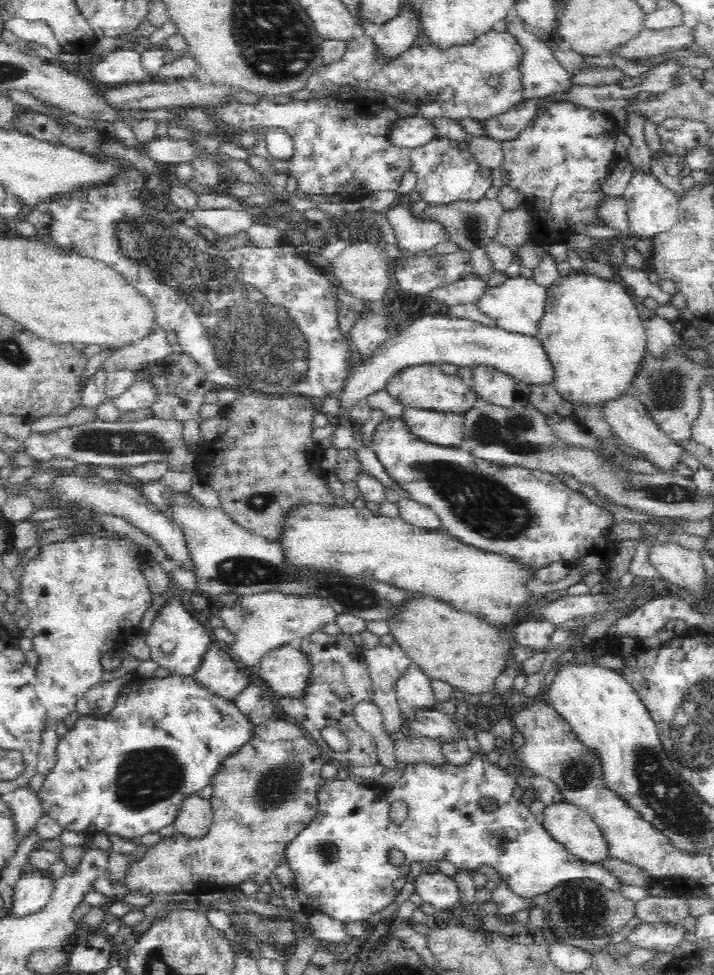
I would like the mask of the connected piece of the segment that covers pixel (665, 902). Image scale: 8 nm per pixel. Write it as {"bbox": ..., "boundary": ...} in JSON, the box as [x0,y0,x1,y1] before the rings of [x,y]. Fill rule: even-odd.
{"bbox":[633,895,689,923],"boundary":[[[648,895],[634,904],[633,917],[642,923],[678,923],[689,914],[686,901],[678,896]]]}

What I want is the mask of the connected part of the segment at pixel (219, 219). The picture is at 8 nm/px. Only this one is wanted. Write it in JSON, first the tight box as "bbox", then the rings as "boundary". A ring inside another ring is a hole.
{"bbox":[190,208,253,238],"boundary":[[[196,208],[190,214],[198,227],[212,230],[224,238],[236,236],[241,231],[247,231],[253,223],[248,214],[229,209],[203,210]]]}

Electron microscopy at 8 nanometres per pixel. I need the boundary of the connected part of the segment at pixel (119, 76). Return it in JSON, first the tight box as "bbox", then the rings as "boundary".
{"bbox":[91,47,146,85],"boundary":[[[123,47],[108,51],[91,70],[96,79],[105,85],[127,85],[146,80],[141,67],[141,54]]]}

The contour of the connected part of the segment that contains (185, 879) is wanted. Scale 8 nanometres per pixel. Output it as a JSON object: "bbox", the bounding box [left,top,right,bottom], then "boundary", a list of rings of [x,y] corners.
{"bbox":[120,716,326,896],"boundary":[[[274,716],[268,718],[268,720],[262,722],[262,724],[256,725],[256,737],[254,740],[250,740],[246,746],[240,748],[240,752],[236,752],[234,756],[224,760],[220,770],[214,774],[211,778],[211,786],[214,787],[214,793],[211,798],[213,821],[210,824],[208,832],[204,833],[199,838],[186,838],[184,834],[175,833],[172,837],[164,837],[158,841],[157,844],[148,847],[144,858],[138,860],[132,866],[130,874],[126,880],[122,880],[120,883],[126,883],[130,887],[130,891],[140,892],[142,894],[173,894],[173,893],[186,893],[199,896],[206,894],[207,892],[214,892],[216,890],[224,889],[237,889],[238,884],[250,880],[258,885],[269,884],[271,880],[272,870],[279,864],[282,857],[285,856],[286,848],[288,844],[298,836],[298,833],[316,816],[317,809],[319,808],[318,794],[318,782],[320,782],[320,770],[322,770],[323,762],[326,758],[319,752],[314,743],[304,734],[304,731],[298,726],[282,720],[282,718],[275,718]]]}

